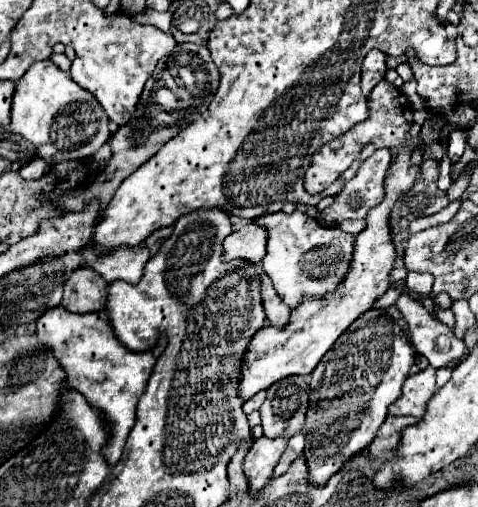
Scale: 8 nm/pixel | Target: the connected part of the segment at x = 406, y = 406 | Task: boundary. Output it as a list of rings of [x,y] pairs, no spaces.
[[[428,365],[426,369],[422,369],[416,375],[406,379],[406,383],[402,387],[402,395],[398,397],[398,401],[394,401],[390,405],[388,411],[392,415],[412,415],[412,417],[420,419],[428,399],[434,393],[436,393],[436,369]]]

